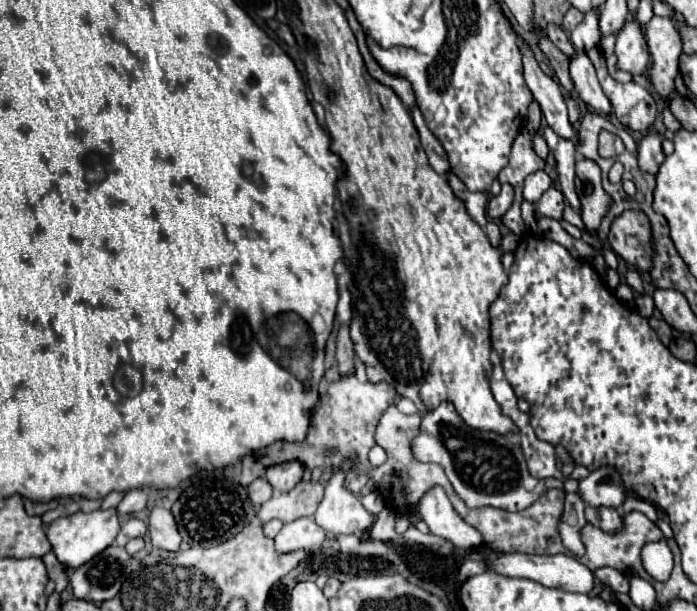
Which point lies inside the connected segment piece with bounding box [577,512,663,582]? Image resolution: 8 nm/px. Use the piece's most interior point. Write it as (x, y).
(621, 551)

